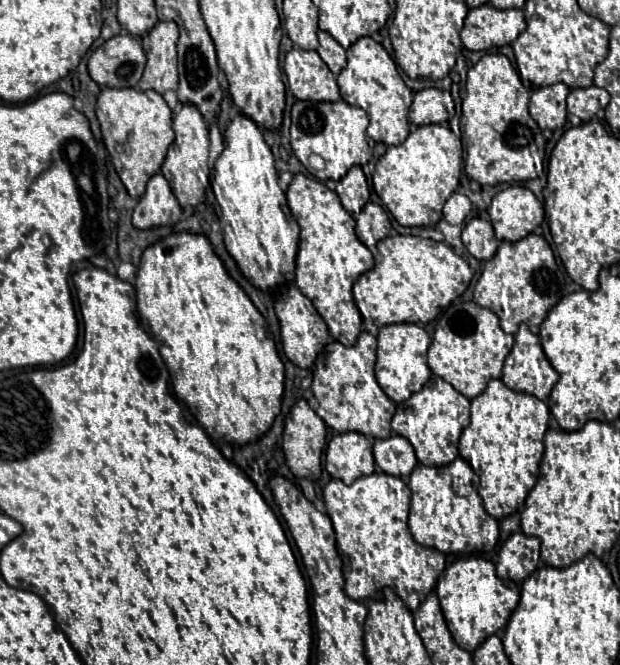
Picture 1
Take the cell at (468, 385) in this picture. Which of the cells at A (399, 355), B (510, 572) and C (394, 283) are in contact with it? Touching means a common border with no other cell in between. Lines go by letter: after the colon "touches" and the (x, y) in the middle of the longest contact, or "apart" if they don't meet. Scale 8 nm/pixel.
A: touches (426, 354)
B: apart
C: touches (444, 309)

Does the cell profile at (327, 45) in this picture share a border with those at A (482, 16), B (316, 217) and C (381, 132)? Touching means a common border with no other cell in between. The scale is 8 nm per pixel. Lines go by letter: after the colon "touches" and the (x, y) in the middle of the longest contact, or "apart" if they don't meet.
A: apart
B: apart
C: touches (346, 63)

